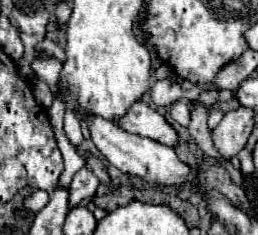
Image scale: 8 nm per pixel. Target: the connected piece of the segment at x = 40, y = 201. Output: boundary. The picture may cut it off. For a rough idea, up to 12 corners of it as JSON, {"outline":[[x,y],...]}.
{"outline":[[35,190],[23,198],[23,206],[31,212],[39,212],[47,206],[49,194]]}

